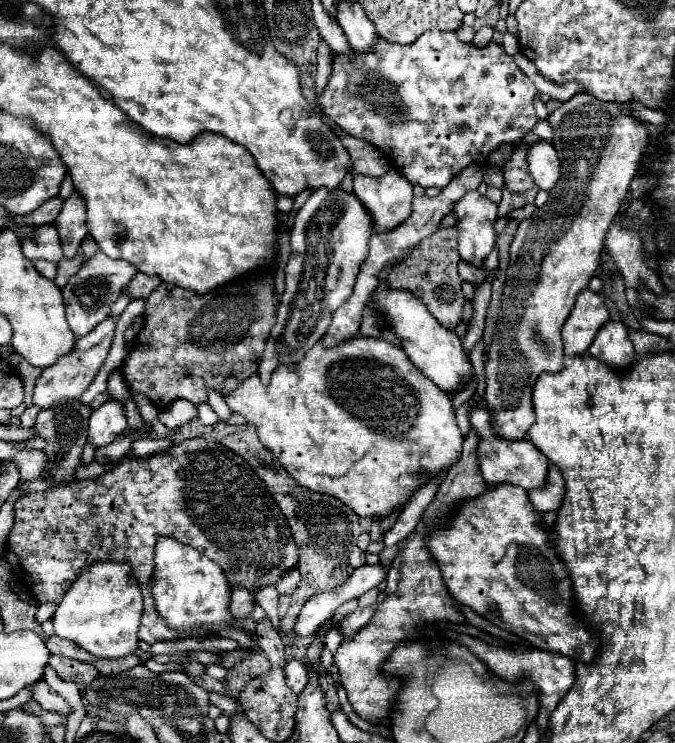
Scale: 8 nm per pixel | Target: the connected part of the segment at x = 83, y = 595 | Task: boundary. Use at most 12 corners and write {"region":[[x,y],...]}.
{"region":[[126,563],[76,575],[52,623],[96,657],[138,649],[140,585]]}

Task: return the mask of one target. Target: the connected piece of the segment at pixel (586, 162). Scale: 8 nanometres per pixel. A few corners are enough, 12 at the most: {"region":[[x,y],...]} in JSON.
{"region":[[618,103],[550,113],[562,175],[514,235],[486,359],[492,429],[532,387],[600,265],[648,145]]}

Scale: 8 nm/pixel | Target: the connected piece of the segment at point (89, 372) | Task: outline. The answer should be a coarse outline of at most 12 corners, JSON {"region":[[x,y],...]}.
{"region":[[116,317],[78,339],[46,367],[32,401],[40,409],[78,399],[96,377]]}

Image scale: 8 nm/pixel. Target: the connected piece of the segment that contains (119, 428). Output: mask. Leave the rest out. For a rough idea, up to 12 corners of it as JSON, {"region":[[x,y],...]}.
{"region":[[124,407],[92,411],[88,441],[100,449],[126,431]]}

